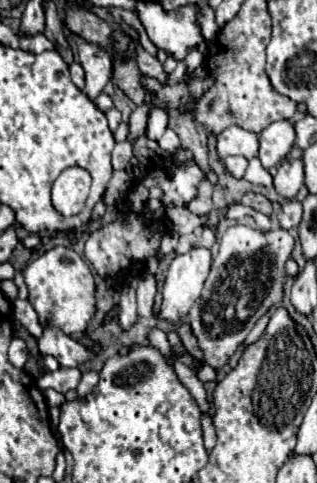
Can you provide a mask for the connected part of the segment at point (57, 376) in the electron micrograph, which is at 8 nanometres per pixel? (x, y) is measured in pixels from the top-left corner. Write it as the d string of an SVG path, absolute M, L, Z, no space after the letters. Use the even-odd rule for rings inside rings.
M58 368L56 372L46 372L37 380L40 390L54 389L56 392L66 394L68 390L76 388L80 382L80 370L78 368Z

